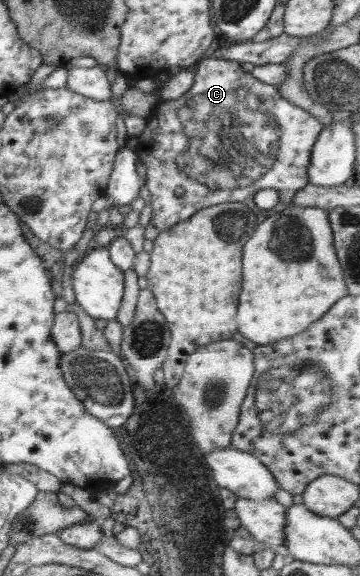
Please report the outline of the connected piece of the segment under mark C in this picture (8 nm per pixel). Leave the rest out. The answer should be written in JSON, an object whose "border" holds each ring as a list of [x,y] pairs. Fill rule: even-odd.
{"border":[[[212,53],[205,55],[199,60],[192,70],[194,72],[193,86],[180,99],[161,100],[158,103],[152,116],[147,119],[147,127],[145,127],[145,130],[138,136],[139,141],[137,141],[137,145],[135,145],[134,151],[138,159],[147,168],[147,178],[144,184],[145,187],[149,189],[151,195],[151,209],[153,210],[152,225],[158,232],[166,231],[167,228],[174,227],[177,223],[190,219],[197,211],[200,211],[200,209],[219,205],[221,202],[239,202],[245,204],[252,209],[252,213],[255,216],[263,216],[265,218],[280,213],[283,207],[291,206],[293,204],[293,195],[295,195],[297,191],[301,191],[305,185],[309,184],[307,171],[309,164],[311,164],[311,151],[318,139],[320,131],[323,130],[325,126],[313,117],[311,113],[304,111],[301,107],[283,98],[282,94],[278,91],[278,87],[262,83],[259,79],[256,79],[251,74],[249,67],[243,65],[241,62],[213,57]],[[261,189],[275,189],[275,191],[279,193],[279,202],[277,202],[277,205],[275,205],[273,209],[262,211],[255,205],[253,195],[255,195],[257,191],[261,191]]]}

